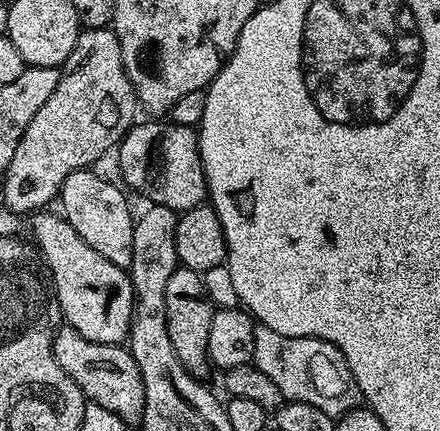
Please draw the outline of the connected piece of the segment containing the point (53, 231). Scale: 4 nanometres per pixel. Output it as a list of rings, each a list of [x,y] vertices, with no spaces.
[[[41,210],[31,213],[31,239],[38,245],[39,255],[50,273],[50,284],[60,304],[63,323],[78,330],[82,338],[90,338],[90,342],[123,345],[128,339],[136,302],[129,273],[102,258],[98,250],[86,246],[86,242],[78,238],[78,230],[74,230],[63,215],[53,212]]]

